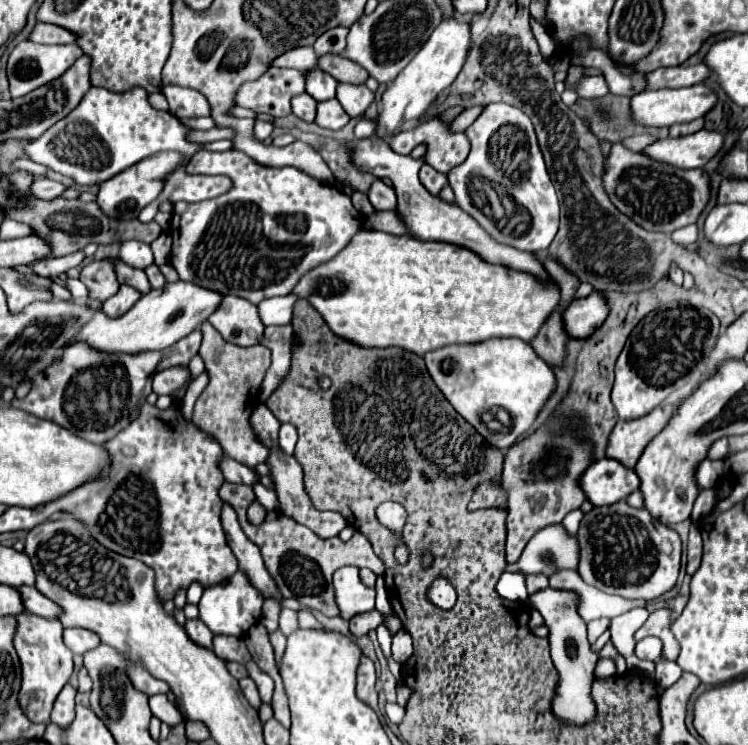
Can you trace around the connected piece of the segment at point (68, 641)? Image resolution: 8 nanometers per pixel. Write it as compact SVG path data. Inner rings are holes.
M66 628L64 630L64 644L74 652L74 654L84 654L88 650L94 650L100 640L98 634L84 630L84 628Z

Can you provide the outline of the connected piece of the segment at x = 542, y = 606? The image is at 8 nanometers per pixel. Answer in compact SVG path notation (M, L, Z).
M546 588L530 596L534 608L542 614L544 624L548 628L548 642L550 642L550 656L554 668L558 672L558 684L552 696L552 714L566 726L586 726L596 718L596 704L592 700L590 688L594 682L594 666L598 662L598 654L590 648L586 638L586 624L576 612L576 598L574 592L562 592L554 588Z

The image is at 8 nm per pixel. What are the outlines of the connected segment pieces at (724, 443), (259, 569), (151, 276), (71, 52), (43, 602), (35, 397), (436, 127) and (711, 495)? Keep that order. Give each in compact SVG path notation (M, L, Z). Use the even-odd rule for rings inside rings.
M720 438L712 444L710 452L708 452L708 458L710 460L722 460L722 458L728 458L730 454L730 448L728 448L728 438Z
M224 504L224 510L222 510L222 526L224 526L226 538L228 538L228 546L232 548L234 556L238 560L238 570L244 572L248 582L254 588L258 588L258 592L264 598L276 598L278 602L282 602L282 594L278 592L276 582L270 578L268 570L264 568L260 548L246 538L246 534L242 532L242 528L236 520L236 512L228 504Z
M152 264L152 266L146 268L146 276L148 276L148 280L150 280L150 288L152 288L152 290L158 290L158 288L162 288L162 284L166 284L166 280L164 280L164 276L162 276L162 272L158 270L156 264Z
M30 40L20 42L8 58L8 82L10 82L10 94L12 98L26 96L28 92L48 84L50 80L62 76L78 58L82 56L82 50L76 44L66 44L66 46L44 46L44 44L34 44Z
M18 586L22 604L28 612L36 614L36 616L46 616L46 618L56 618L58 616L58 606L52 600L46 600L46 596L42 596L36 588L32 586Z
M194 330L190 336L186 336L186 340L178 340L178 344L162 352L144 352L138 356L102 354L86 344L72 344L64 348L60 362L52 364L46 372L38 374L32 380L28 396L22 400L12 400L12 406L36 418L52 420L92 444L104 444L122 428L126 428L134 416L138 416L138 408L152 392L150 382L158 372L158 364L162 362L164 366L170 362L170 366L188 366L188 362L198 354L200 342L202 334Z
M434 116L412 130L396 132L396 136L388 138L388 144L398 154L410 154L418 144L426 144L424 162L442 174L460 166L470 152L466 134L450 132L450 124L442 122L440 116Z
M708 488L708 490L700 490L698 494L698 502L694 502L694 512L692 512L692 520L698 522L706 512L710 512L716 504L716 488Z

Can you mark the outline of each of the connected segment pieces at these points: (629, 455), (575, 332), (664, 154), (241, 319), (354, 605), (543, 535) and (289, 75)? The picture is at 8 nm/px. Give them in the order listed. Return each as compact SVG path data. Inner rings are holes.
M678 404L666 408L658 406L654 408L654 412L630 422L618 420L614 430L610 432L606 456L618 460L626 468L634 468L646 444L652 440L652 436L656 436L662 430L662 424L666 424L666 420L674 414L676 406Z
M592 292L582 300L574 300L562 312L568 338L588 338L602 324L602 320L606 320L606 302L598 292Z
M700 130L682 138L666 138L644 150L646 156L666 162L678 168L702 168L708 160L712 160L724 146L724 136L710 130Z
M224 296L218 308L210 314L208 322L222 334L224 340L238 346L258 344L264 330L256 306L238 296Z
M346 566L334 572L334 598L340 608L340 618L350 620L356 614L374 610L376 586L362 584L358 576L358 568Z
M562 524L554 528L544 528L530 540L522 552L518 564L508 564L504 572L522 572L524 574L554 574L558 568L578 568L578 542L574 536L564 536Z
M268 68L258 80L244 82L238 88L234 106L274 118L288 116L292 112L290 98L304 92L304 76L306 72L290 68Z

